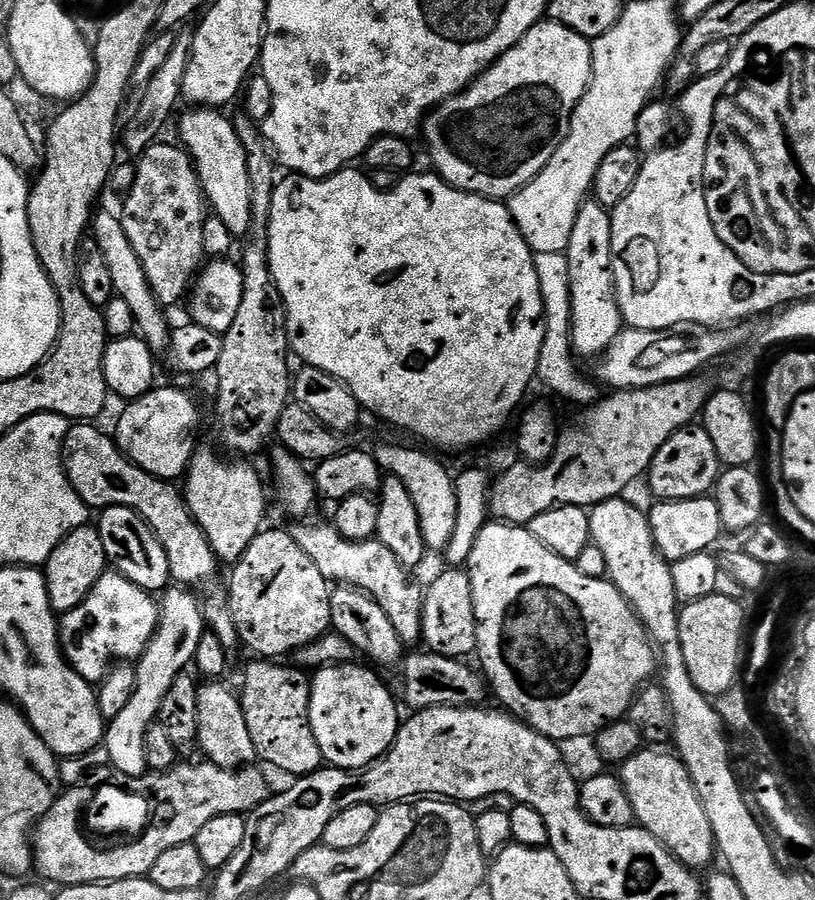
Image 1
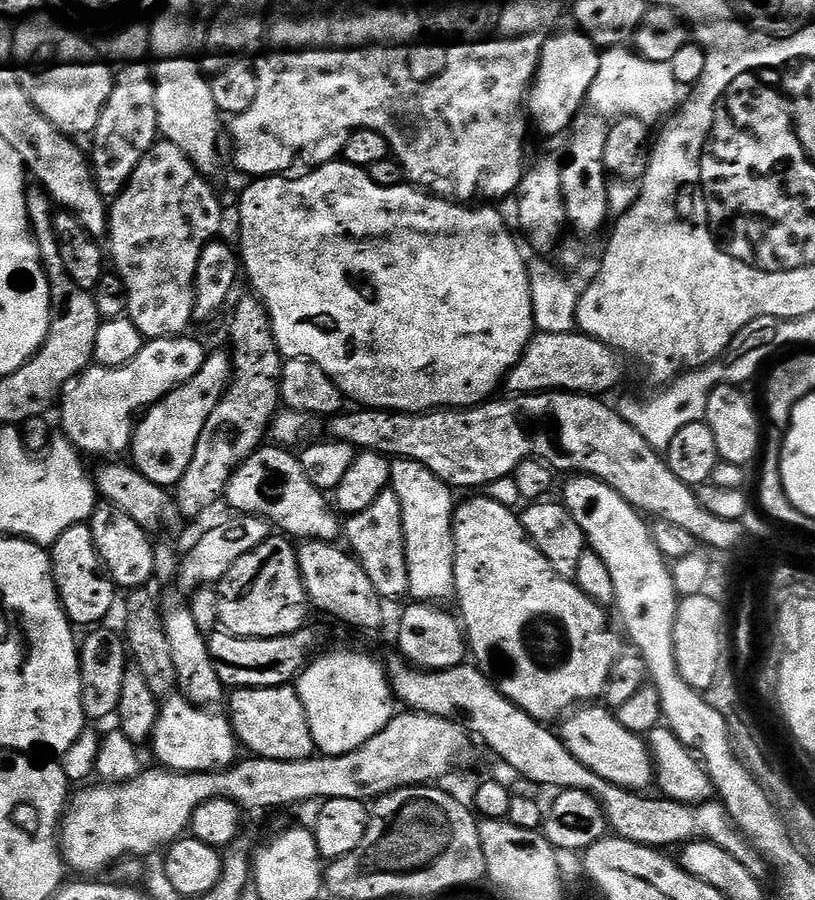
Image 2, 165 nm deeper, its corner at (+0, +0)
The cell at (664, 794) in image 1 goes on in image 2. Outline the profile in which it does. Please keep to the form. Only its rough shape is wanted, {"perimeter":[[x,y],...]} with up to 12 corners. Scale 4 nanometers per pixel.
{"perimeter":[[607,707],[560,726],[566,750],[598,778],[653,787],[649,745]]}

